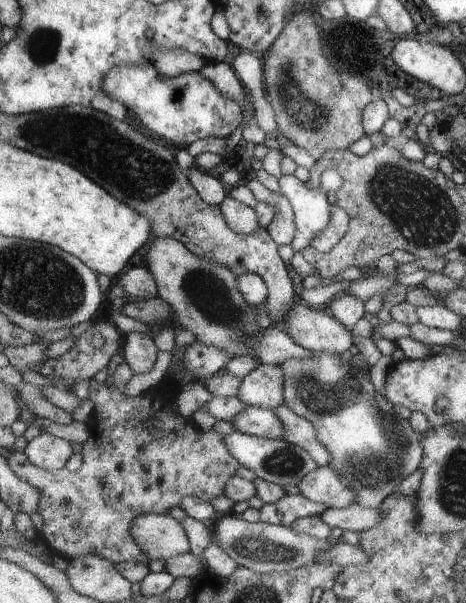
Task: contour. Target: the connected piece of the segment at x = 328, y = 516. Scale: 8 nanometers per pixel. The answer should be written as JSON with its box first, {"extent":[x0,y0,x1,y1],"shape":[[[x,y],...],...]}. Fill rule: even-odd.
{"extent":[319,503,382,532],"shape":[[[359,503],[343,508],[329,507],[319,515],[331,528],[340,528],[344,531],[361,532],[373,528],[382,519],[380,506],[377,509],[368,509]]]}

